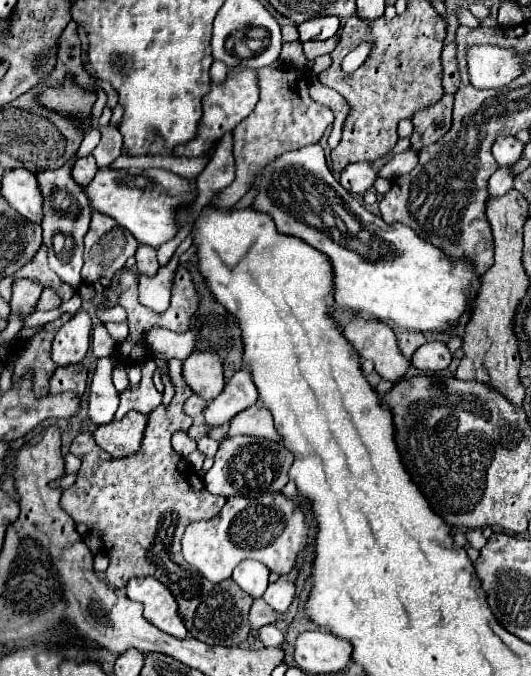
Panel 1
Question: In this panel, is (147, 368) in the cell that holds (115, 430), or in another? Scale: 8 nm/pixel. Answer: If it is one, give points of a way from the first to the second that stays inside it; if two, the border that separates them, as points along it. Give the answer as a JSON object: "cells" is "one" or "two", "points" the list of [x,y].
{"cells":"two","points":[[115,420],[120,420],[124,415],[126,415],[128,411],[131,410],[136,410],[139,411],[139,413],[144,413],[145,415],[147,415]]}

